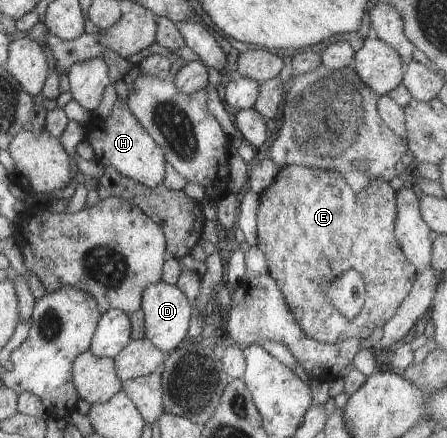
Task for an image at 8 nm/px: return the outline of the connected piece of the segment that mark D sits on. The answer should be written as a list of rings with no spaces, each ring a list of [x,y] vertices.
[[[165,281],[148,285],[144,289],[140,309],[144,313],[144,330],[147,339],[152,341],[157,349],[165,350],[167,353],[179,348],[179,343],[187,337],[187,329],[191,327],[192,321],[191,303],[184,290],[177,284],[168,284]]]

